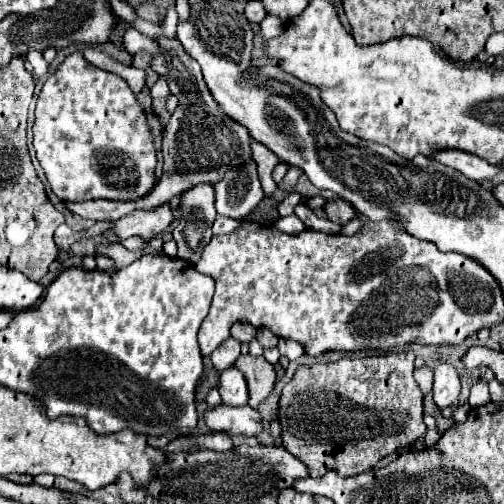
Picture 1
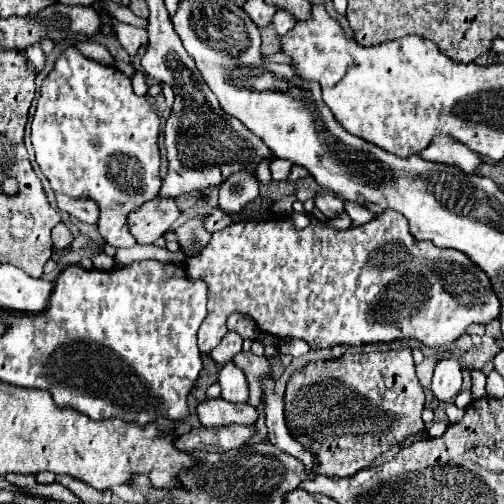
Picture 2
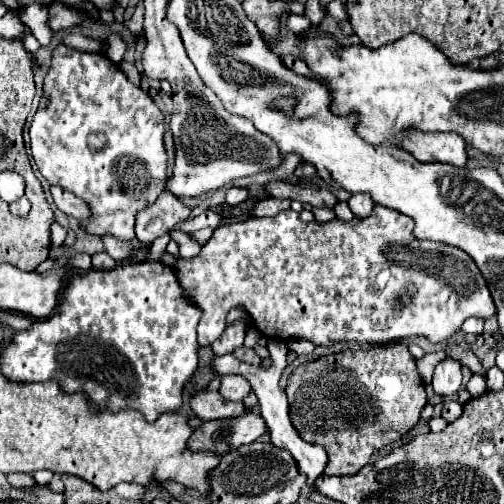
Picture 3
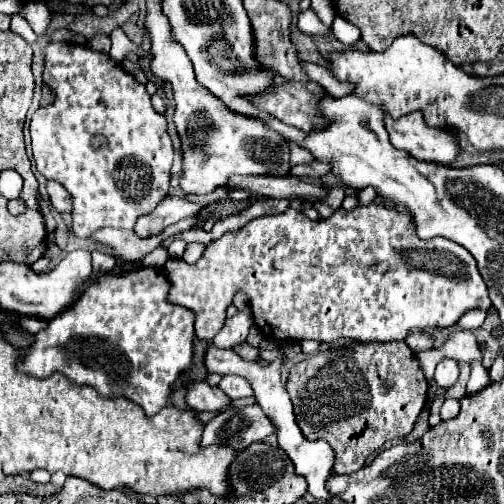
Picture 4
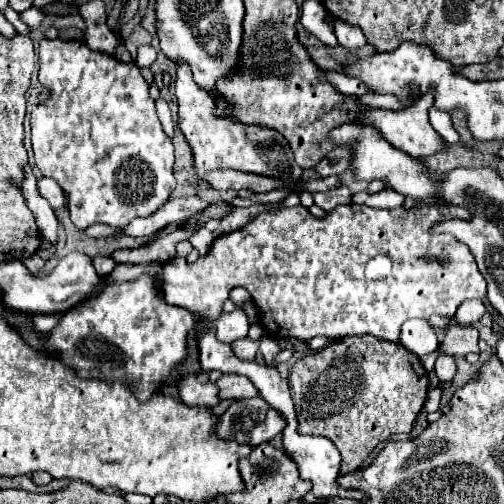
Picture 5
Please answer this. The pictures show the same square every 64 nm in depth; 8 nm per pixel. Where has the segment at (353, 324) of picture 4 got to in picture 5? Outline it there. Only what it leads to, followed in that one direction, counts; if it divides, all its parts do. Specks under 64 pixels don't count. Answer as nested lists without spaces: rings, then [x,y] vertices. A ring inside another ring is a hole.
[[[420,202],[412,208],[378,210],[360,204],[336,206],[324,218],[316,218],[302,204],[294,208],[278,208],[260,212],[246,226],[222,234],[214,240],[210,252],[188,264],[176,256],[164,268],[166,302],[190,310],[200,318],[200,328],[210,328],[222,314],[222,304],[234,286],[242,286],[252,294],[260,308],[262,324],[278,340],[284,336],[312,340],[318,334],[332,338],[372,334],[380,340],[398,342],[402,322],[410,318],[430,318],[432,314],[454,316],[464,300],[484,300],[486,280],[480,274],[468,246],[454,240],[452,234],[430,236],[430,228],[440,220],[470,220],[470,210],[444,206],[436,202]]]

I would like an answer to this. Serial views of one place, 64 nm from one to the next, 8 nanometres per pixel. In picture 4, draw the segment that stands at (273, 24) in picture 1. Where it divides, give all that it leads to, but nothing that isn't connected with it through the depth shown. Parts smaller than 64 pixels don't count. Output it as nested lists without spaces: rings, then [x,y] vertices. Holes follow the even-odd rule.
[[[312,8],[298,16],[298,28],[310,36],[330,36],[330,26],[324,26]]]

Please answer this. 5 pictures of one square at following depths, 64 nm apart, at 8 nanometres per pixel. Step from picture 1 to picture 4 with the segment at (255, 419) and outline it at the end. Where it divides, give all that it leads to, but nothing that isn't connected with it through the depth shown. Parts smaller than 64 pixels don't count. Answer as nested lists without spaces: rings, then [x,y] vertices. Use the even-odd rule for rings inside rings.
[[[190,382],[186,386],[186,404],[198,412],[220,410],[230,404],[228,396],[220,392],[218,386],[210,386],[208,382]]]

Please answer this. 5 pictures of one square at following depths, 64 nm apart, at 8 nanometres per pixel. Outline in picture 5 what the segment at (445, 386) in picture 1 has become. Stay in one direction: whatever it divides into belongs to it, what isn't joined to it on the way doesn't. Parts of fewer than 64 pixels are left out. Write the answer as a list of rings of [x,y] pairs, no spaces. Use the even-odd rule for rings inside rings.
[[[440,354],[440,356],[436,358],[434,370],[436,370],[440,382],[446,384],[446,382],[450,382],[450,380],[454,378],[454,374],[456,374],[456,362],[454,362],[454,358],[448,356],[448,354]]]

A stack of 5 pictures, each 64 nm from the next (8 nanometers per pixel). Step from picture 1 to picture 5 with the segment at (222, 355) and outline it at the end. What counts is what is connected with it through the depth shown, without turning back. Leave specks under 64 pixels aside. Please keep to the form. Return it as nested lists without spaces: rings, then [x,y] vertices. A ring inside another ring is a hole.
[[[236,308],[232,312],[222,312],[220,320],[216,322],[216,338],[220,342],[230,344],[234,340],[244,338],[248,334],[248,328],[250,328],[250,322],[244,310]]]

